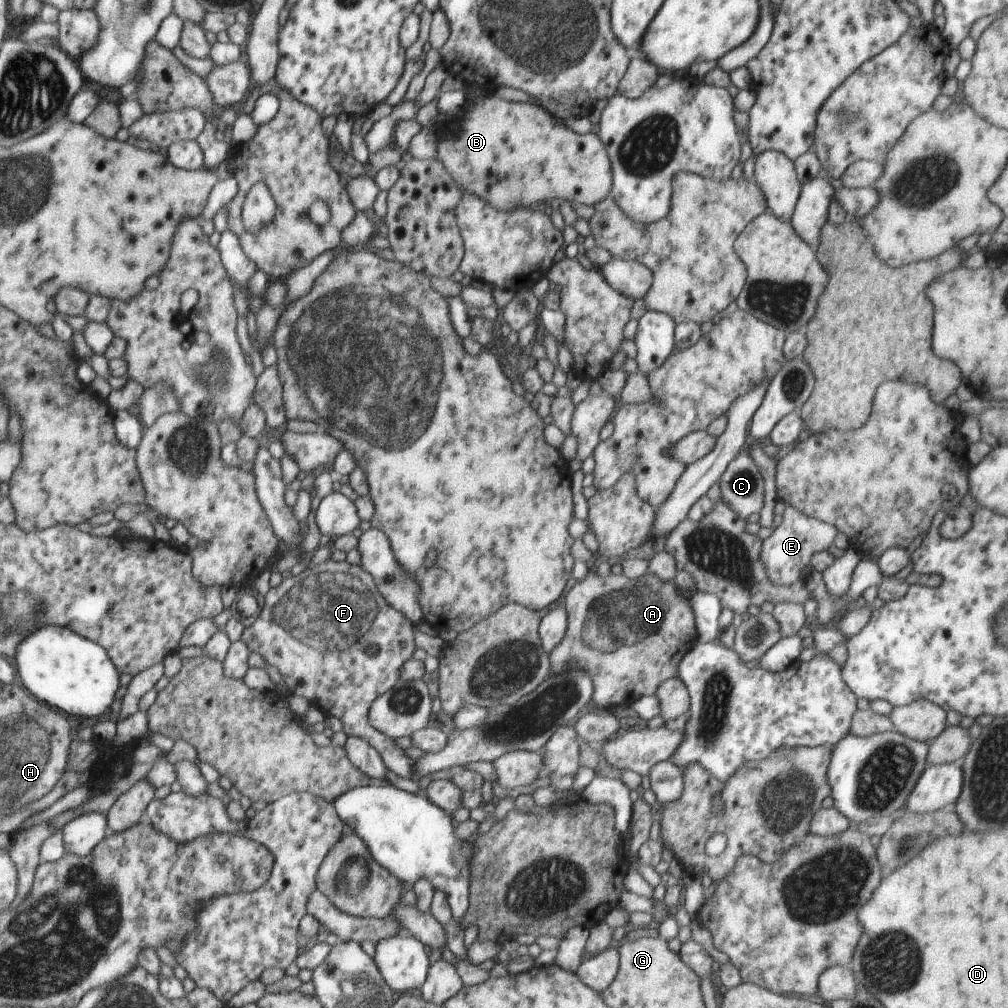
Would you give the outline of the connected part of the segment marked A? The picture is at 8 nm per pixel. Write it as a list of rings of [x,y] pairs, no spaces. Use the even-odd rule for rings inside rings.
[[[590,572],[584,580],[576,582],[564,600],[567,610],[567,630],[562,642],[549,653],[550,676],[562,670],[584,668],[590,674],[594,694],[592,701],[601,709],[629,706],[639,698],[652,696],[665,680],[678,677],[678,664],[686,652],[696,645],[698,632],[691,598],[696,591],[676,588],[673,580],[662,582],[654,574],[644,574],[638,580],[628,580],[624,574],[599,576]]]

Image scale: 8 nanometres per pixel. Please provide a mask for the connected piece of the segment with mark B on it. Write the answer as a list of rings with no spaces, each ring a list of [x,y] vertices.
[[[488,94],[482,97],[481,100],[478,100],[476,104],[472,104],[472,106],[467,104],[464,110],[458,112],[453,119],[454,120],[450,120],[450,122],[446,122],[446,124],[436,120],[433,126],[436,132],[438,132],[438,138],[440,138],[440,144],[438,144],[438,150],[436,150],[436,160],[442,162],[444,168],[446,168],[446,172],[448,172],[450,178],[454,180],[456,188],[459,188],[462,192],[470,192],[470,194],[474,194],[474,196],[486,200],[490,206],[494,206],[494,208],[500,210],[500,212],[504,212],[504,210],[514,210],[514,208],[532,208],[535,204],[541,204],[543,206],[546,202],[552,204],[552,200],[555,199],[558,199],[559,202],[566,202],[566,200],[568,200],[570,204],[574,201],[586,206],[596,206],[598,202],[602,202],[602,200],[606,200],[606,198],[610,197],[612,190],[612,164],[610,164],[610,157],[599,135],[592,133],[592,131],[586,134],[578,134],[569,129],[564,123],[555,125],[554,116],[542,105],[538,106],[538,104],[531,102],[512,102]]]

